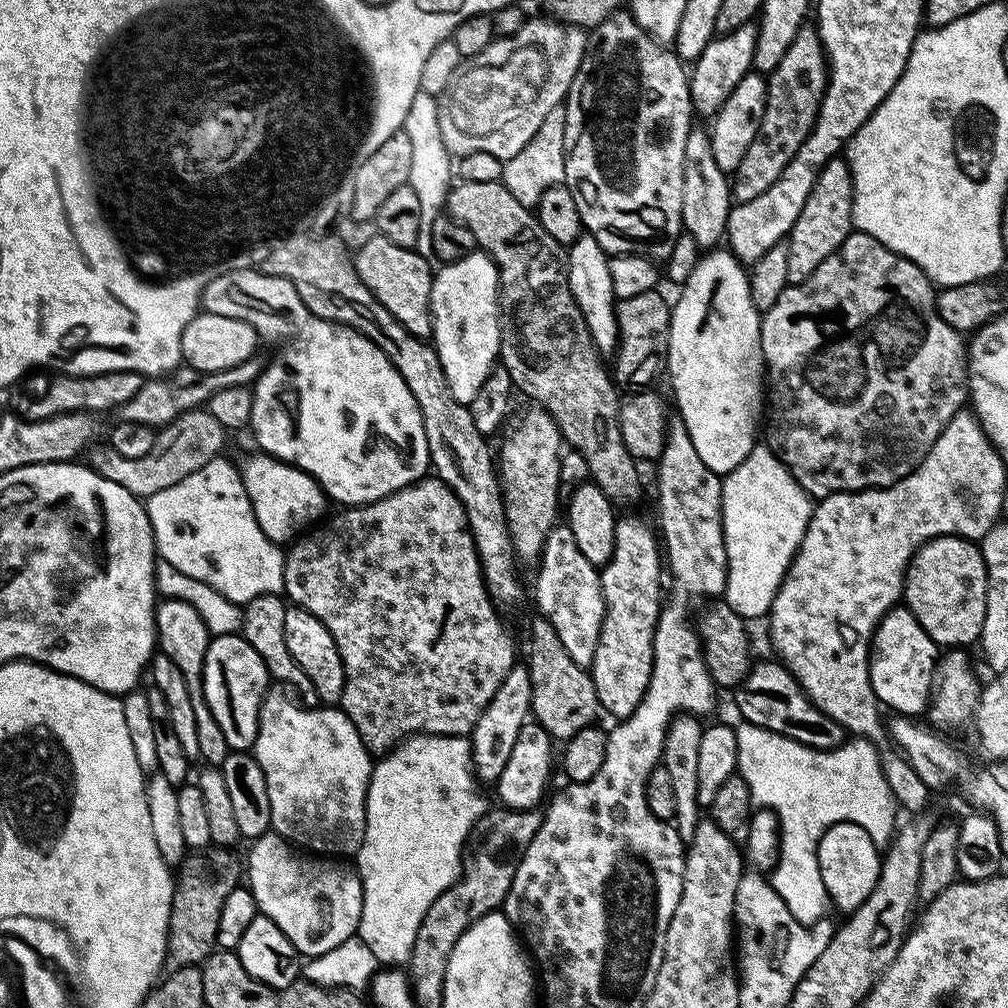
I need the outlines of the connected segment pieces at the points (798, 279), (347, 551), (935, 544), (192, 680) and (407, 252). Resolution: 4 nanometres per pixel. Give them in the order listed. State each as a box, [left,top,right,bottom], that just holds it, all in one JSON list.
[[786,158,853,284],[283,478,518,754],[902,536,986,650],[156,599,229,766],[354,234,434,340]]

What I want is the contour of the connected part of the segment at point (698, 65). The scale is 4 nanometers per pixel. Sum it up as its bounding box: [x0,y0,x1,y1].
[688,23,758,117]

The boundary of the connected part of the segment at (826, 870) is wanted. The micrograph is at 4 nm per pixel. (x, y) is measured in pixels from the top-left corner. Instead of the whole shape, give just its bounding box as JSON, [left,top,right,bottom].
[820,824,882,914]

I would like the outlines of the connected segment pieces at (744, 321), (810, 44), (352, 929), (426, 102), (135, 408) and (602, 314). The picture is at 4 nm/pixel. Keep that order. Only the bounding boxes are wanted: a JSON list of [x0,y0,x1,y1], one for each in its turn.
[[666,250,766,478],[730,26,828,204],[246,830,364,958],[403,91,454,238],[118,355,266,430],[567,234,620,354]]

